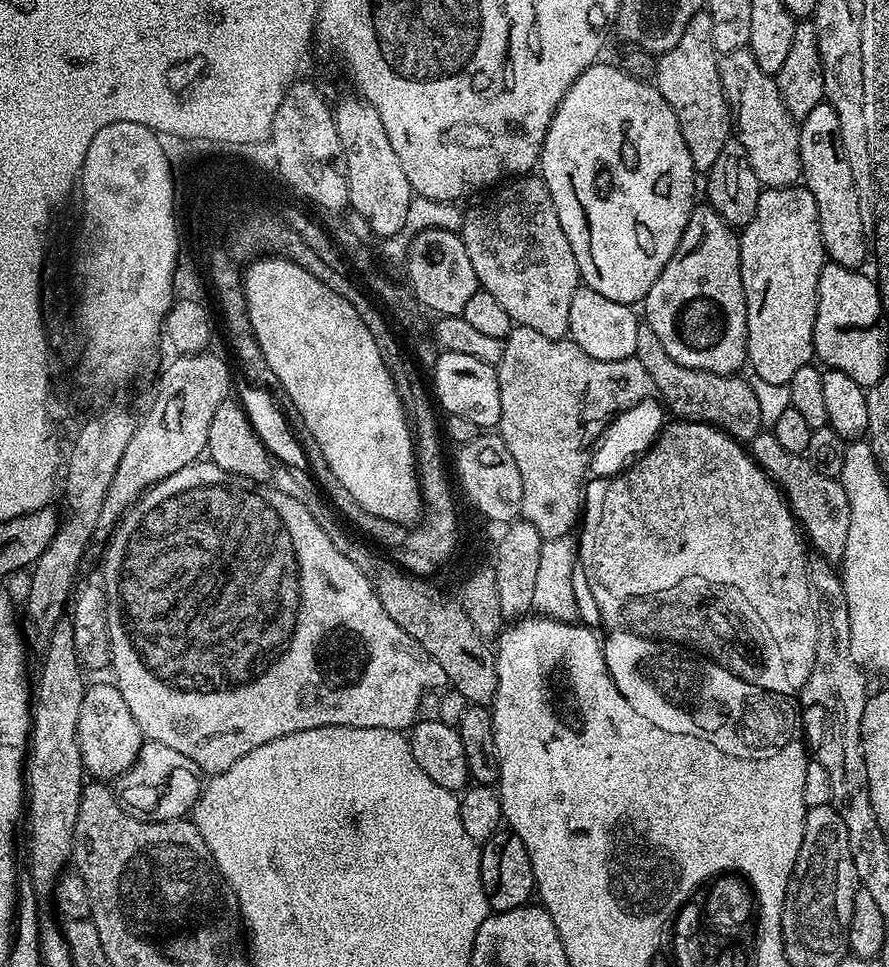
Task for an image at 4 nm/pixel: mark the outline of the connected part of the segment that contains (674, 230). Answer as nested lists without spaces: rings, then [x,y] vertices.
[[[597,62],[591,64],[588,69],[580,75],[570,86],[570,90],[566,90],[566,94],[562,98],[562,102],[556,107],[554,118],[548,127],[548,133],[544,139],[544,148],[540,151],[540,162],[538,165],[538,175],[546,182],[546,186],[550,190],[550,198],[554,202],[554,206],[558,210],[558,222],[562,222],[562,230],[566,230],[566,242],[570,242],[570,250],[574,250],[574,258],[578,262],[578,270],[580,271],[580,279],[585,285],[594,290],[598,290],[598,294],[602,294],[602,298],[610,298],[610,302],[622,302],[629,306],[639,305],[650,290],[650,286],[654,286],[654,282],[658,282],[658,274],[662,274],[662,270],[666,266],[666,262],[670,262],[670,258],[674,254],[674,250],[678,246],[678,242],[682,238],[682,230],[686,230],[686,222],[688,215],[692,212],[696,196],[696,179],[698,173],[696,167],[690,162],[690,150],[686,150],[686,142],[682,138],[682,130],[678,126],[678,118],[674,118],[674,110],[670,110],[670,102],[666,102],[666,98],[662,98],[662,94],[656,89],[655,83],[639,80],[630,74],[626,74],[623,67],[612,64],[604,64],[605,62]]]

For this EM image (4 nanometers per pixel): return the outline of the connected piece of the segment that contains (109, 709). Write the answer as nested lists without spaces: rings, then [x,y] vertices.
[[[108,682],[105,688],[87,689],[78,722],[78,738],[87,775],[97,781],[115,781],[136,761],[142,743],[140,727],[134,722],[126,702],[122,702],[122,694],[115,683]]]

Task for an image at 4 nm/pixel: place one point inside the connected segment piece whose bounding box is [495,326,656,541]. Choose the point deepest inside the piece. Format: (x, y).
(557, 402)

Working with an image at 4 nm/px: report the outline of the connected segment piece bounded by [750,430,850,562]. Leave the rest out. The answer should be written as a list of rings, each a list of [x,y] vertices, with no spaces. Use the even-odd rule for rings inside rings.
[[[762,430],[752,439],[750,455],[777,485],[784,484],[782,492],[786,497],[787,507],[802,525],[807,543],[811,547],[813,544],[816,547],[813,549],[828,560],[843,561],[846,554],[846,534],[850,534],[850,502],[839,479],[818,474],[807,455],[790,454],[790,450],[785,450],[770,430]]]

